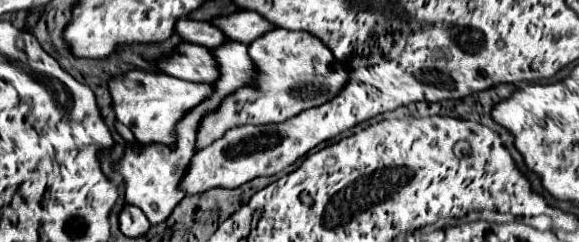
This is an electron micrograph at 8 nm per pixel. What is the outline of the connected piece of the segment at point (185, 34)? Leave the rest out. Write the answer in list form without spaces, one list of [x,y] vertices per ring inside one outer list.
[[[189,17],[179,19],[179,21],[175,23],[175,33],[177,33],[183,41],[197,43],[197,45],[205,45],[205,47],[217,47],[217,45],[221,45],[221,43],[227,41],[227,37],[225,37],[217,27],[213,27],[211,23],[193,21],[193,19],[189,19]]]

